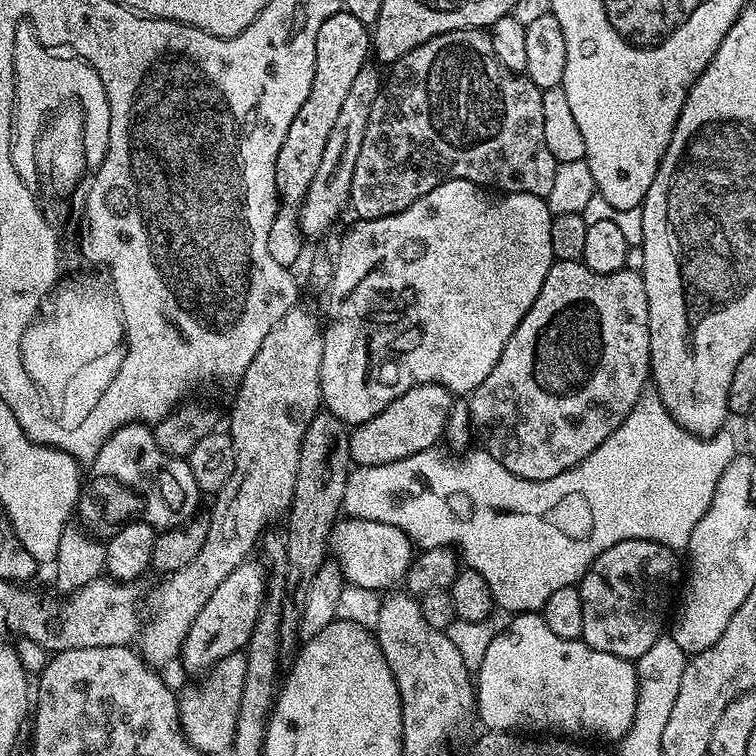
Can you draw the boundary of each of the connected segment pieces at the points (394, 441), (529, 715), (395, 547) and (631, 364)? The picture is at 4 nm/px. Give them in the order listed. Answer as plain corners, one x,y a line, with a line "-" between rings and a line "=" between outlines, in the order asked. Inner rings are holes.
419,384
406,390
406,394
394,398
386,410
351,429
348,441
353,465
361,468
382,466
410,458
427,448
436,448
448,424
453,399
453,393
441,384
=
521,612
519,614
513,615
511,617
512,620
508,625
505,626
504,629
497,631
493,640
490,642
490,646
487,647
486,656
482,660
482,664
478,671
478,675
474,680
474,712
478,717
480,715
480,720
485,725
483,726
487,731
490,732
511,732
513,734
519,733
521,730
528,730
524,728
533,728
533,733
536,734
559,734
564,738
584,738
580,736
601,736
604,740
612,740
612,742
619,742
621,738
625,736
630,730
630,726
634,722
634,718
636,717
636,703
638,702
638,678
636,677
636,665
633,661
623,660
622,658
618,658
614,654
606,654
602,650
594,650
588,644
585,644
583,639
579,640
567,640
566,638
558,638
558,634
554,634
554,630
550,630
550,626
546,626
546,622
544,621
543,615
534,613
534,612
=
337,519
332,526
330,548
334,556
336,552
336,560
340,563
338,571
349,585
365,587
379,594
395,589
399,585
396,583
407,577
408,567
414,559
412,539
402,529
369,520
=
580,260
553,262
542,282
542,290
538,290
538,298
534,298
530,310
522,318
522,322
518,322
518,326
510,334
496,365
486,374
484,381
470,393
468,415
471,423
477,429
480,427
484,431
484,436
488,439
486,451
498,462
502,462
502,466
506,466
506,470
510,470
510,474
523,480
545,480
570,470
575,464
588,457
595,448
602,446
602,442
606,442
606,438
610,438
610,434
614,434
614,430
618,430
618,426
632,413
634,406
644,395
646,391
644,383
649,383
650,380
648,299
643,275
639,271
631,272
630,269
631,267
625,266
619,272
598,274

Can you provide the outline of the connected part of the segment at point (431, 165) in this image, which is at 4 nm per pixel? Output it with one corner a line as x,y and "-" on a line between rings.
467,28
466,30
450,30
446,34
438,34
426,42
422,42
414,50
410,50
401,60
391,65
389,74
381,83
378,98
374,98
374,106
370,106
370,118
366,122
366,134
362,138
362,146
358,150
358,163
354,165
354,178
350,186
350,208
361,220
373,220
390,214
398,214
406,210
422,194
430,194
434,186
442,186
447,180
465,180
479,184
485,190
495,190
500,194
510,192
525,192
535,196
547,198
550,194
550,186
554,186
554,170
558,161
554,154
550,154
550,146
546,146
546,134
544,133
544,105
545,93
529,80
527,75
517,74
509,70
496,59
492,52
492,38
487,31
479,28

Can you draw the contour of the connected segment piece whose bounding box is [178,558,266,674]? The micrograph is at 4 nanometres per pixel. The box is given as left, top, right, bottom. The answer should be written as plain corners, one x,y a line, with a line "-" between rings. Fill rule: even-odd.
252,558
245,560
238,566
238,570
234,570
234,574
229,574
218,585
218,590
210,594
206,606
202,606
198,612
198,618
194,618
194,626
184,639
178,657
186,671
207,673
208,669
226,657
247,649
254,622
258,622
266,599
266,568
263,563
255,564
254,561

